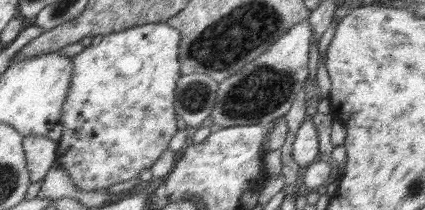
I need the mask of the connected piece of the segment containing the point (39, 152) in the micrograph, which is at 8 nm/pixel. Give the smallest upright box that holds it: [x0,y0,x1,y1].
[24,136,58,182]

